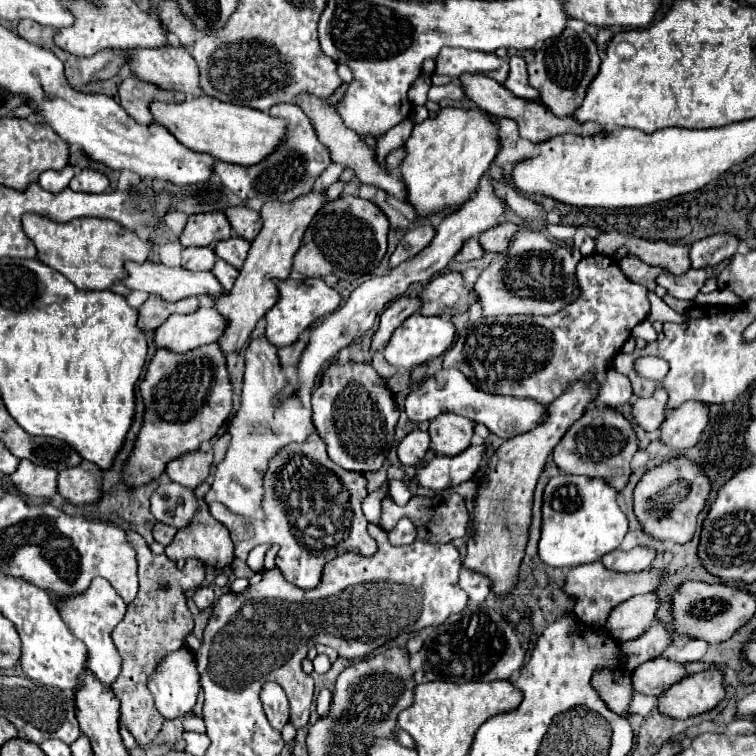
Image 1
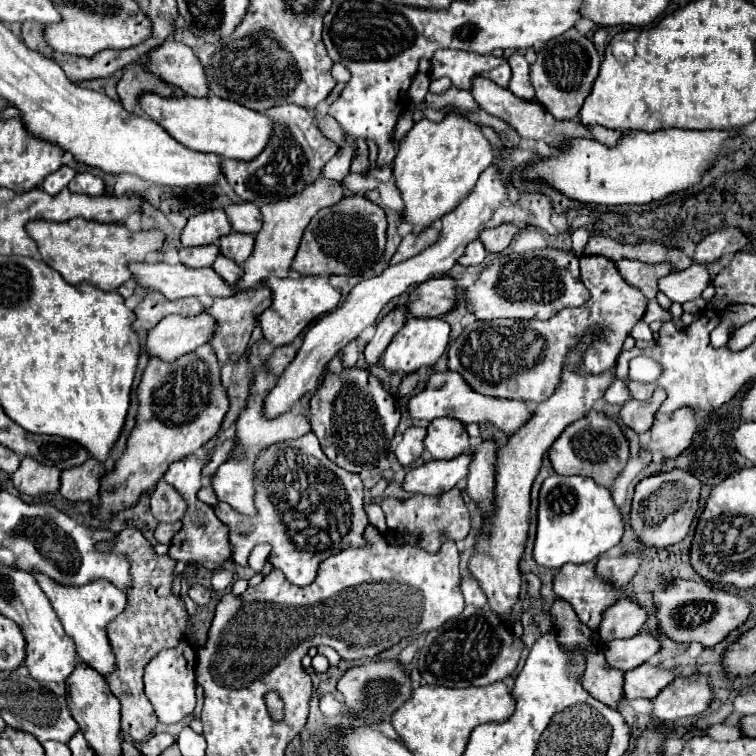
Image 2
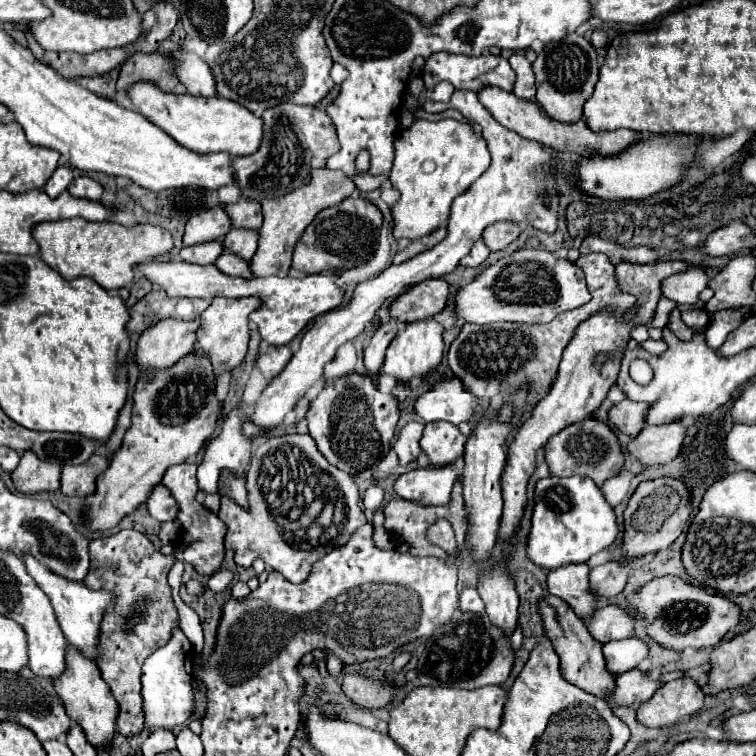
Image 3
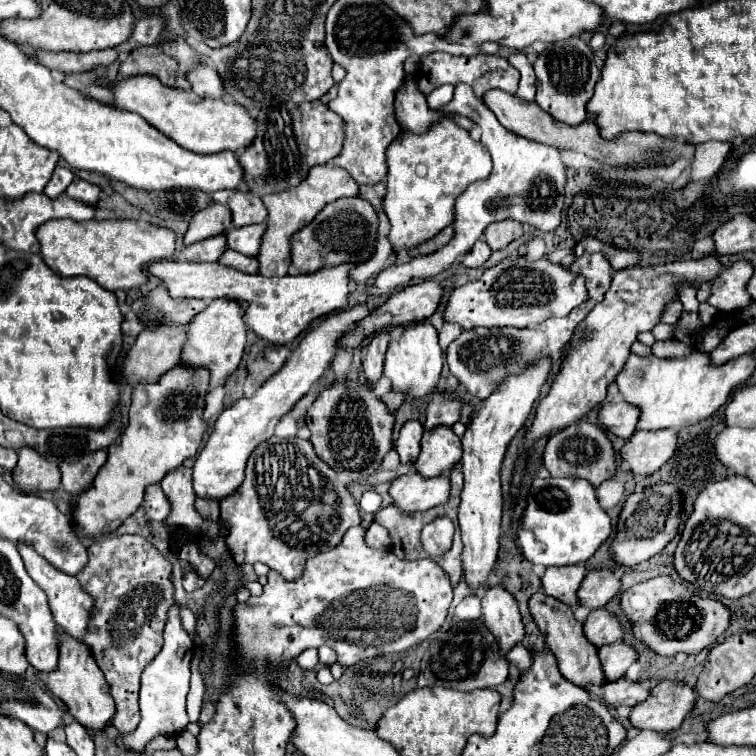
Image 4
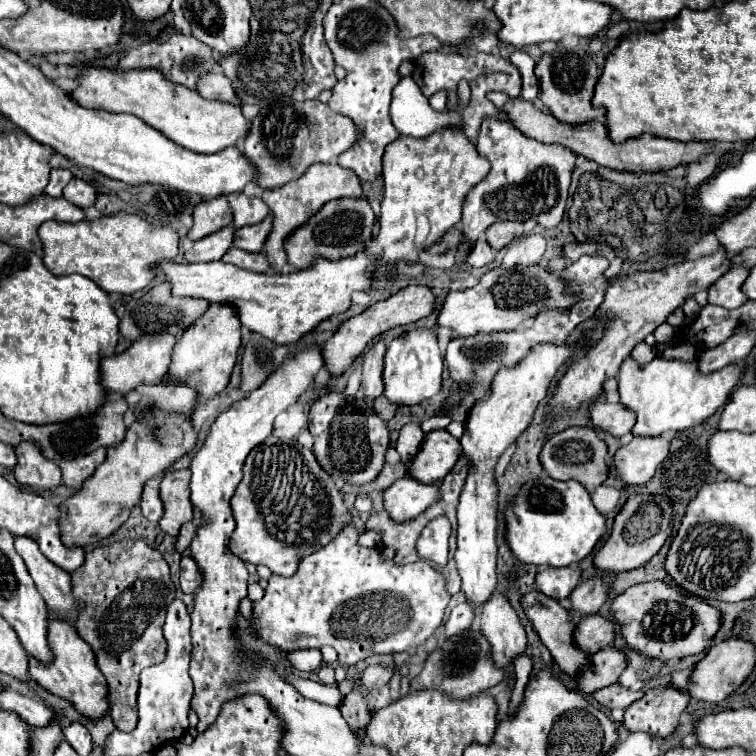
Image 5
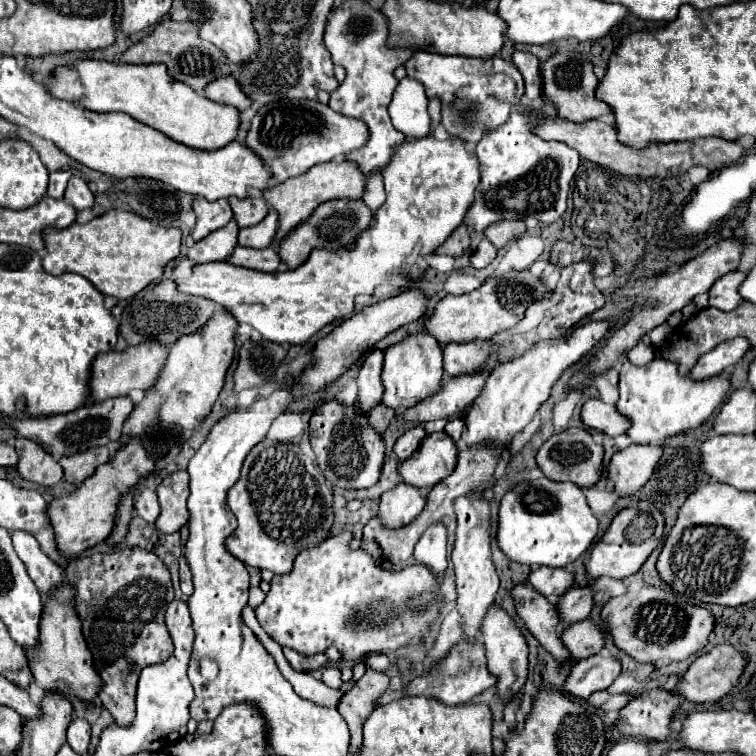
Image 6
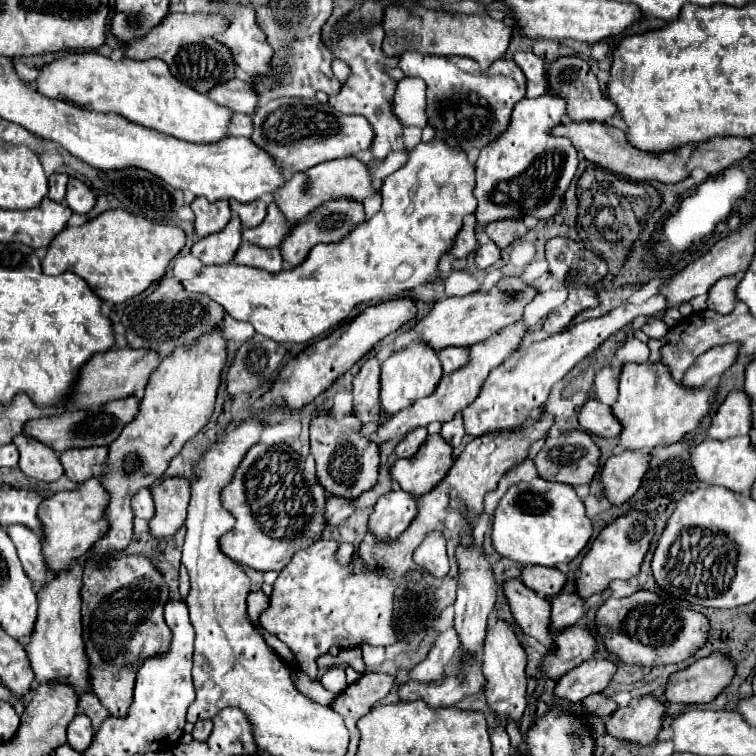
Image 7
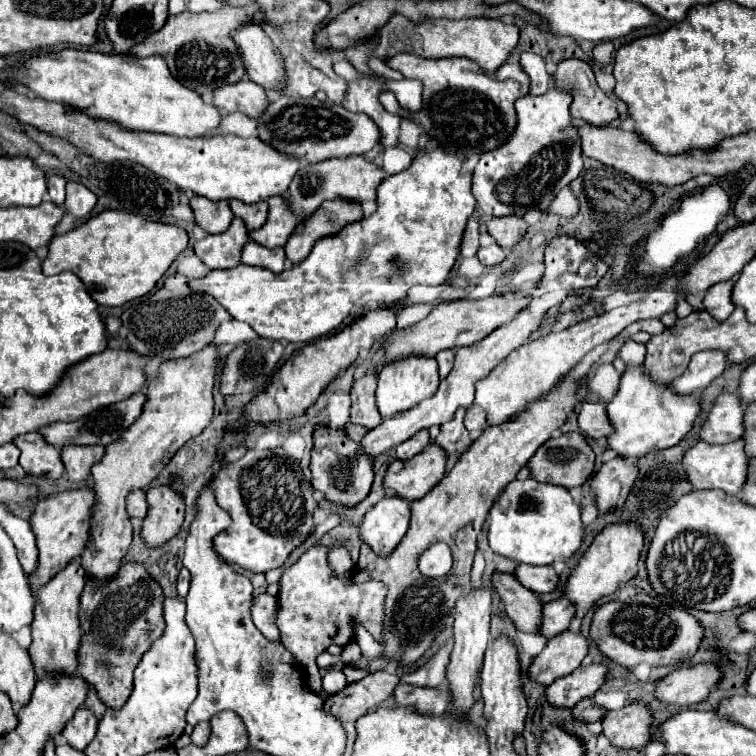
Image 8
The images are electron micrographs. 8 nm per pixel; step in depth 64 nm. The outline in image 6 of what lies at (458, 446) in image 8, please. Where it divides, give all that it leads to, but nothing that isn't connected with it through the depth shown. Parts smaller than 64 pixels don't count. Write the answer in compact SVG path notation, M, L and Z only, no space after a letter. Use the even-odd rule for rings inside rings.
M452 418L452 420L446 424L446 434L452 436L454 442L458 442L458 440L460 440L460 434L462 434L462 428L464 428L462 420L460 420L460 418Z

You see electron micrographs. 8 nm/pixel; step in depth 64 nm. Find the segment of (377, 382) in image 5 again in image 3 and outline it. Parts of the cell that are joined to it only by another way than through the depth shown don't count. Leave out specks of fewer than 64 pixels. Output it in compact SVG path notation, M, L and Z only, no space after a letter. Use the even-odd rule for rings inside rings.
M390 318L388 322L382 322L378 326L370 344L364 348L364 364L370 370L370 374L378 374L378 370L384 362L384 352L386 352L388 344L392 342L392 338L396 336L396 332L398 332L398 320Z

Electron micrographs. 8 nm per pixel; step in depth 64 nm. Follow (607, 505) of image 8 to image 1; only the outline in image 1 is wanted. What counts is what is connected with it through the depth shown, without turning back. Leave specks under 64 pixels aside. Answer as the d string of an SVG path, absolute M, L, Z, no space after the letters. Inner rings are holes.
M688 400L680 408L670 410L660 428L662 442L674 450L694 446L708 426L708 412L710 406L698 400Z

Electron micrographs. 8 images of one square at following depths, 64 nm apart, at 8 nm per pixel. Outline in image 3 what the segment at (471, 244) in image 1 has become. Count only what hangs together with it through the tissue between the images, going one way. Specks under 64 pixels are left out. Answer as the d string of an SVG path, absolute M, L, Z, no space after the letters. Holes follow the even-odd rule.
M478 240L478 242L474 242L474 246L472 246L470 254L468 254L468 256L464 256L464 258L460 260L460 264L462 264L462 266L476 268L476 266L480 266L480 264L488 258L488 254L490 254L488 246L486 246L482 240Z

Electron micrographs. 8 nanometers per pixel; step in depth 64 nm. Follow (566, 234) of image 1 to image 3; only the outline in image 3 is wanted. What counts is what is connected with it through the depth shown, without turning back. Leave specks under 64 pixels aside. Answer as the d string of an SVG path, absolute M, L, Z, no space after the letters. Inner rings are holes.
M454 90L452 98L448 102L432 102L426 100L422 104L426 112L444 112L448 108L460 110L466 118L472 122L478 122L482 126L482 136L488 140L488 148L492 154L492 164L490 168L462 194L454 200L452 212L448 218L448 234L446 238L430 248L428 252L422 252L420 256L406 260L398 266L388 266L384 272L378 276L360 282L354 288L352 300L344 308L330 310L328 314L322 314L316 318L312 328L306 330L300 342L300 350L292 356L292 360L286 364L286 368L276 376L270 386L262 392L262 396L252 404L240 404L236 410L232 410L222 426L222 432L206 446L204 458L198 466L198 486L200 490L214 494L218 492L218 476L220 468L232 468L238 476L242 476L248 466L250 466L250 456L252 456L252 444L258 438L246 438L240 428L246 420L256 422L260 428L274 428L282 422L282 418L294 410L296 402L306 394L306 390L322 376L322 370L326 362L330 362L338 350L348 340L354 340L368 322L372 322L376 310L388 300L388 298L398 298L400 294L406 292L408 286L420 284L422 280L428 278L438 278L444 274L450 274L462 256L466 256L472 248L472 244L482 236L482 230L494 222L514 222L520 226L532 226L542 232L554 232L556 230L556 218L558 218L558 192L554 190L554 160L550 154L542 150L538 142L520 138L518 134L508 132L504 126L500 126L492 114L478 102L476 92L468 90Z

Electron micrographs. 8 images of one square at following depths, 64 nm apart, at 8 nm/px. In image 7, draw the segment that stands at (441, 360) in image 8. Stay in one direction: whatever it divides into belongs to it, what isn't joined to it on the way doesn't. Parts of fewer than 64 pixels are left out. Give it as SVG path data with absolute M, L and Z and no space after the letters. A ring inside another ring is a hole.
M448 346L440 350L440 360L442 360L444 374L452 374L456 368L462 368L468 364L468 348Z

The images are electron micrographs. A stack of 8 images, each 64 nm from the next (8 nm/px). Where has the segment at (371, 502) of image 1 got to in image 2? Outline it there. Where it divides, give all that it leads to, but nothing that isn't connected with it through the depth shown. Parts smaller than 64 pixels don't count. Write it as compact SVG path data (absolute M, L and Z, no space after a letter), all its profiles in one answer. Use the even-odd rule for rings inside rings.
M366 504L364 510L366 510L366 516L368 516L370 524L376 526L382 534L386 534L388 528L386 528L386 520L384 520L384 514L382 514L382 510L380 510L380 504Z

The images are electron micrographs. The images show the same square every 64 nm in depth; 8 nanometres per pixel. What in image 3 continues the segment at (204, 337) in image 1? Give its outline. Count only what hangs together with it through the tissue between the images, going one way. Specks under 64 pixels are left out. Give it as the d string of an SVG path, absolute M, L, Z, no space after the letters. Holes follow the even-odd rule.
M200 318L184 322L184 320L160 320L156 326L144 330L144 334L138 340L138 350L136 350L136 362L140 364L142 370L148 368L170 368L176 364L182 356L190 354L196 344L196 330L200 328Z

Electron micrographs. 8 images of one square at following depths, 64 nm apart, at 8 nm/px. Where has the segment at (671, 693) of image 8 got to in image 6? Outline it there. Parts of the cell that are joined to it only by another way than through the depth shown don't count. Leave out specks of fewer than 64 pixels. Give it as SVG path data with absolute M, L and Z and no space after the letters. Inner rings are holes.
M730 644L714 646L710 652L702 654L700 658L696 658L690 664L688 672L680 678L680 686L674 690L674 694L682 694L686 700L696 702L696 704L718 702L720 698L724 698L738 684L746 662L748 662L748 658L742 652L738 652L734 646L730 646Z

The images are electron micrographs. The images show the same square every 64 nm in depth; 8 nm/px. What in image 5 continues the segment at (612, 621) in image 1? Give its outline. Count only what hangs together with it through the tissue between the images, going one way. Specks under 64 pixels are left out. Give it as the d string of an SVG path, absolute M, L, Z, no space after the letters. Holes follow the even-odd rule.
M588 614L576 628L576 644L588 654L610 646L616 638L616 624L600 614Z

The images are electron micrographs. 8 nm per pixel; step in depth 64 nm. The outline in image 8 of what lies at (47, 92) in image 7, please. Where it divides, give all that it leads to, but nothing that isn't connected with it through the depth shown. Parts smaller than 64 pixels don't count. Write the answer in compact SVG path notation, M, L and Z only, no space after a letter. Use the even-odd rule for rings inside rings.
M68 48L60 54L44 54L24 62L32 74L14 74L12 80L24 84L34 96L56 100L86 112L92 118L114 120L128 130L148 130L170 136L202 138L220 126L222 114L206 104L202 96L172 78L160 56L136 58L128 54L100 54L94 50Z

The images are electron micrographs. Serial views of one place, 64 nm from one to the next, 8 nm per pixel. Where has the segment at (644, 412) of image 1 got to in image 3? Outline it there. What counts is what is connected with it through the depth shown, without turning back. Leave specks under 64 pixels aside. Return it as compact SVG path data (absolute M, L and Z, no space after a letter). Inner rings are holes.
M624 400L610 410L610 422L618 430L622 430L628 436L638 436L640 430L646 426L646 412L650 404L644 402L632 402Z

